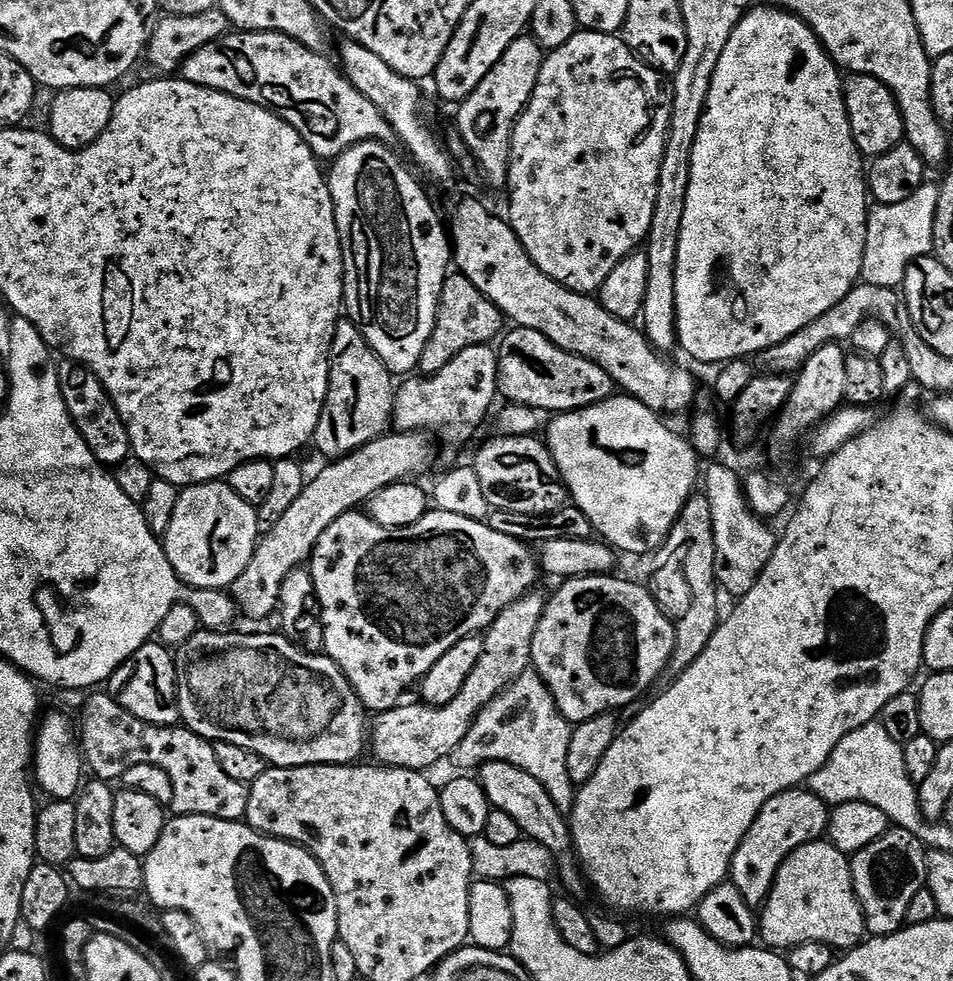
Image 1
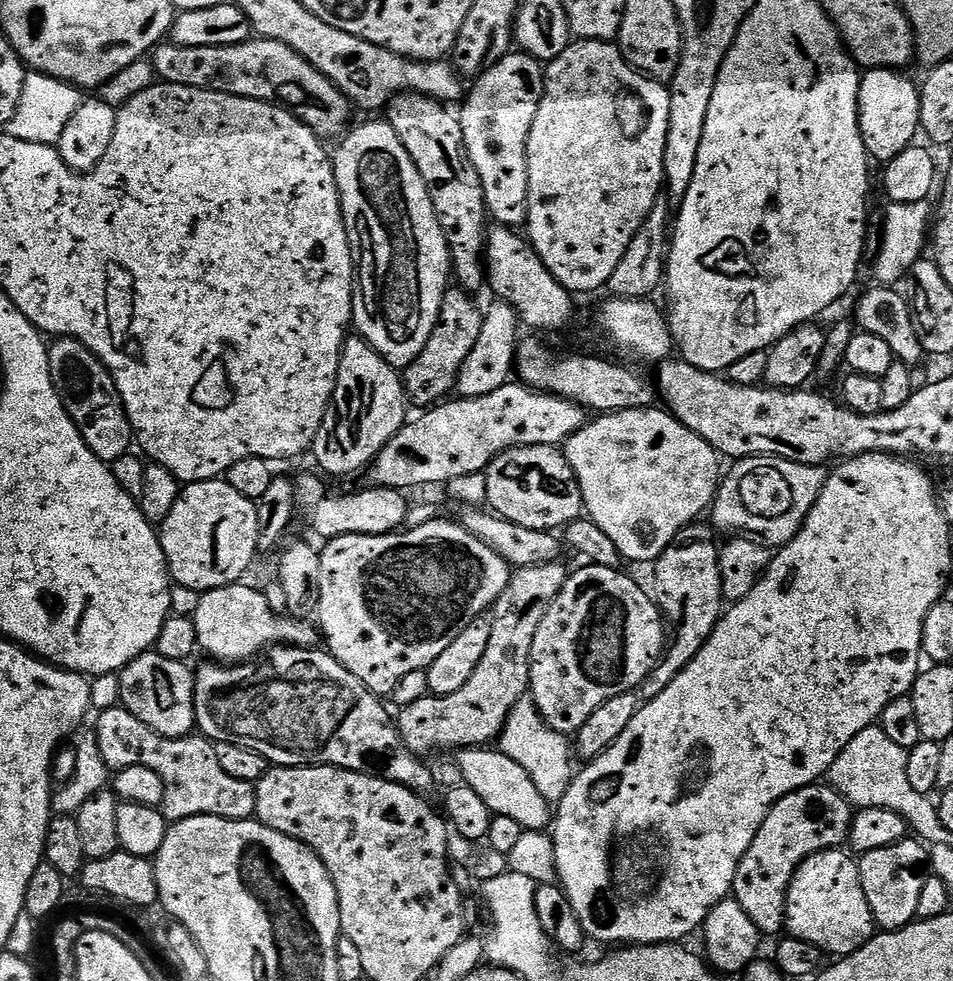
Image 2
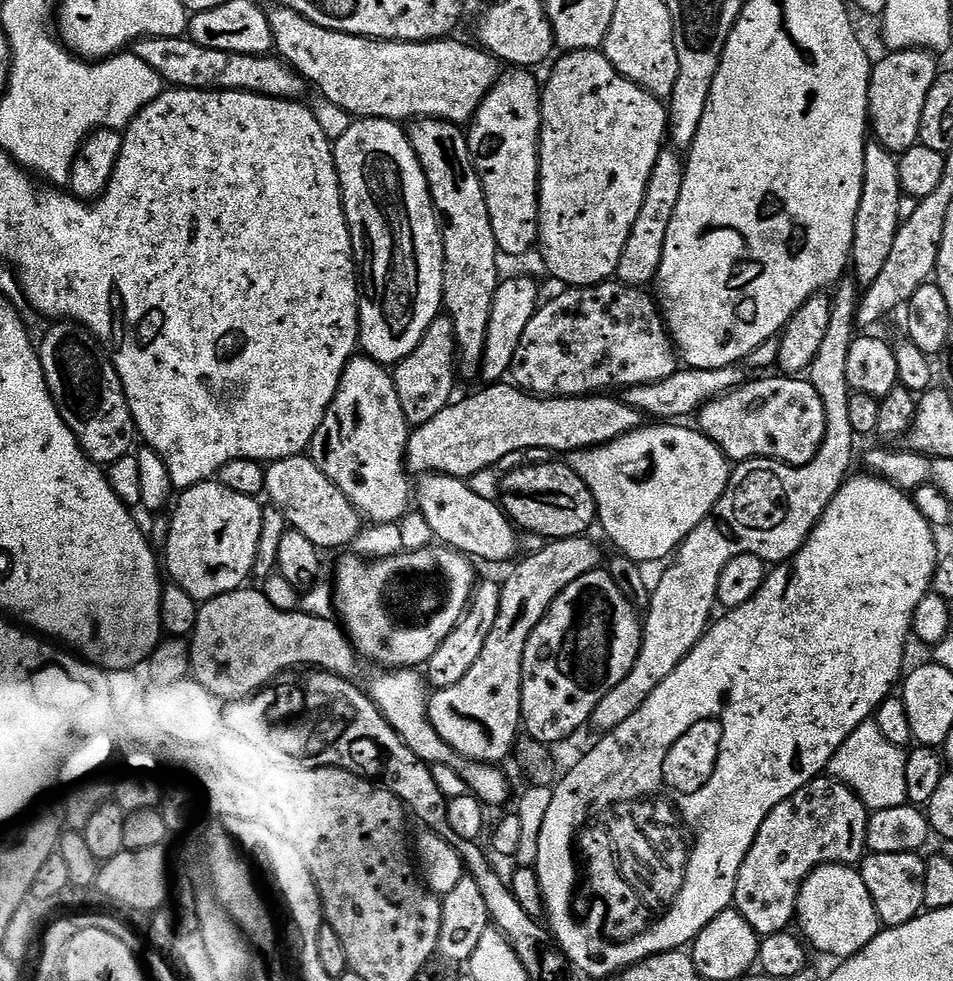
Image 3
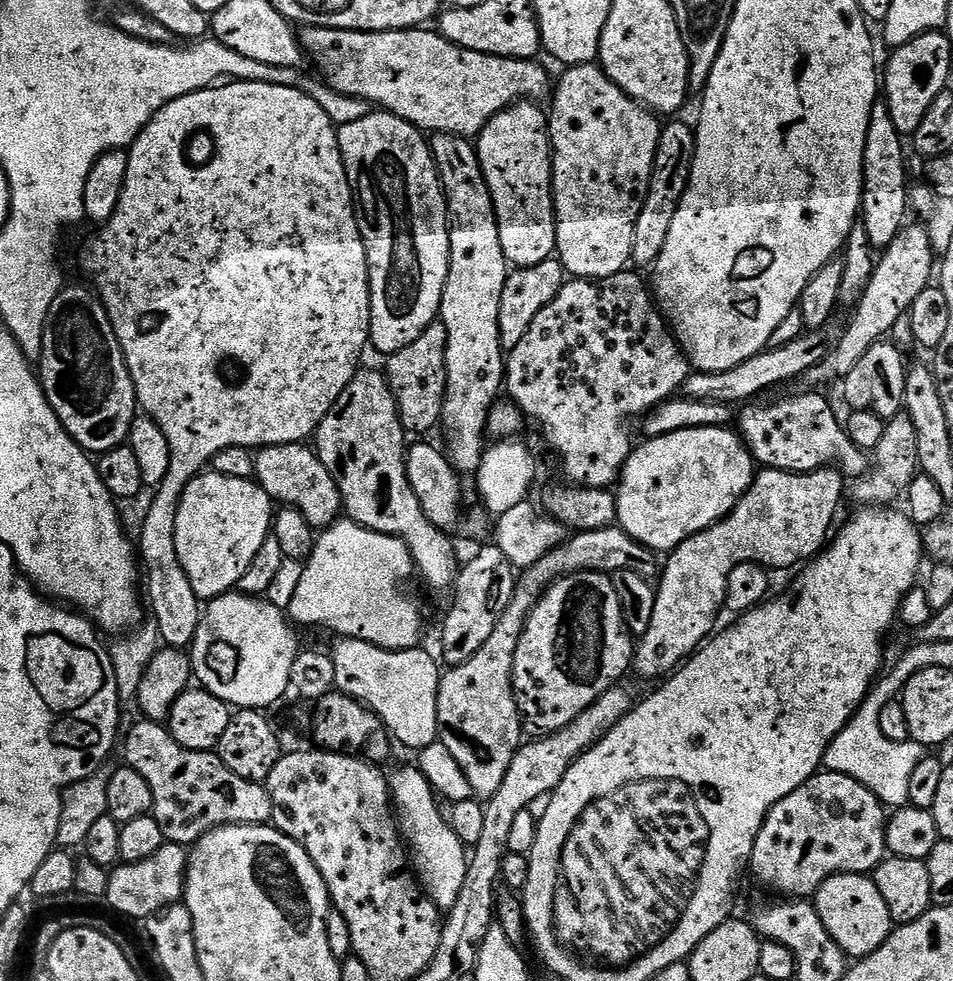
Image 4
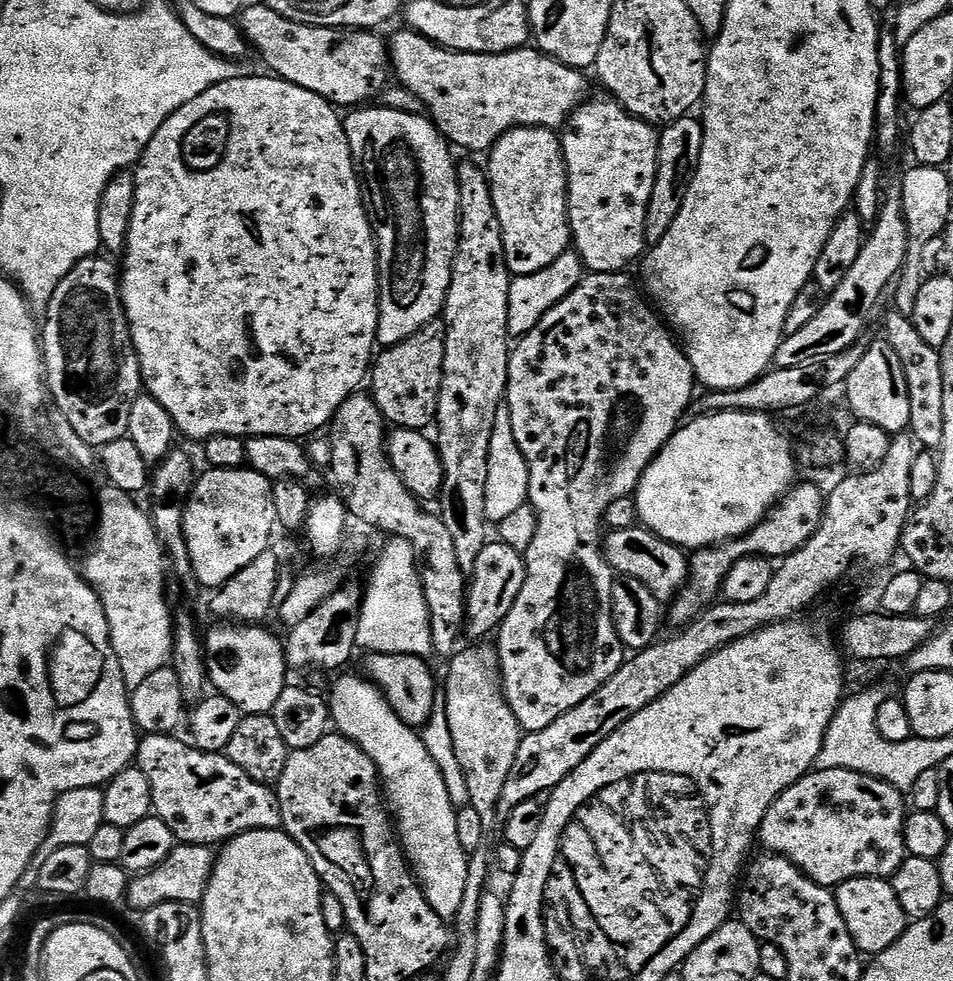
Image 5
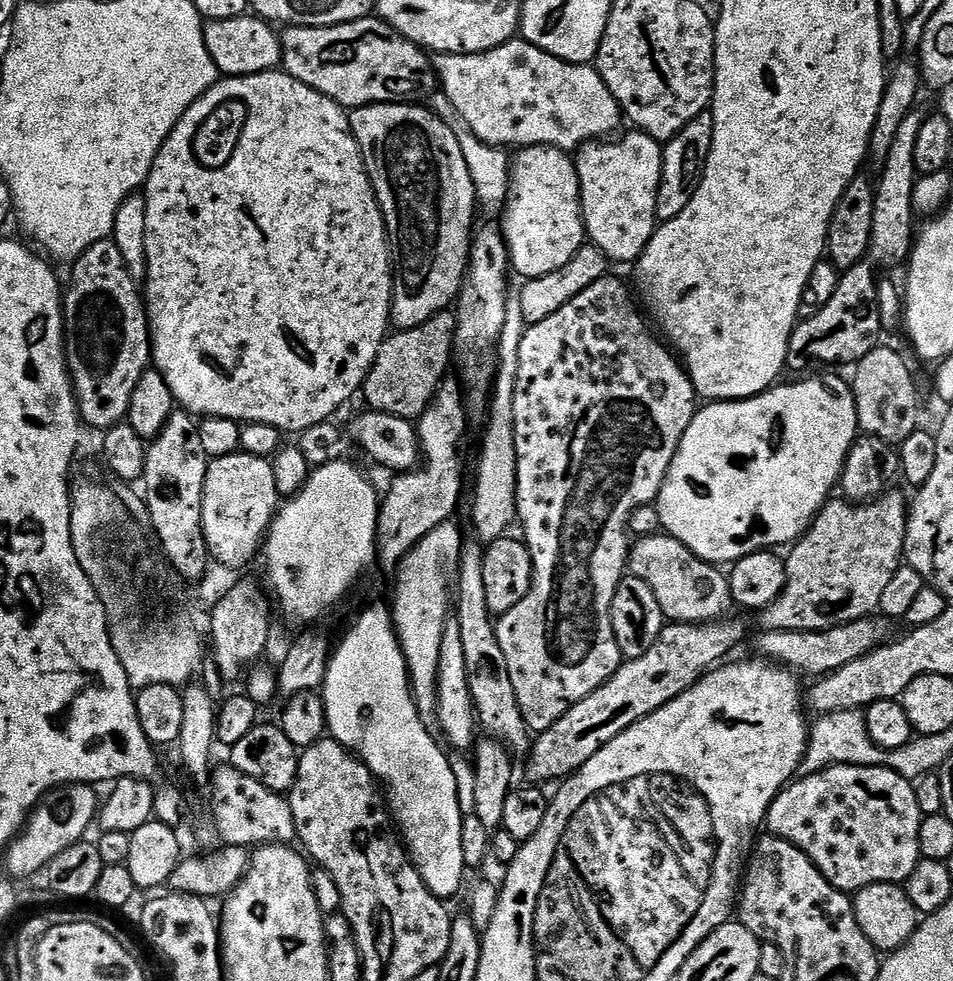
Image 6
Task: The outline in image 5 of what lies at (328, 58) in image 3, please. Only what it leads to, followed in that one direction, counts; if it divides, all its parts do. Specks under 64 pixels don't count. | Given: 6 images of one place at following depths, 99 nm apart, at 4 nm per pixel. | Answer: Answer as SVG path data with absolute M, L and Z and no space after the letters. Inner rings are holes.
M403 30L397 34L393 40L390 40L390 68L397 76L398 84L401 88L412 91L416 98L424 103L424 111L429 120L435 124L437 130L444 135L445 140L449 145L455 146L457 149L465 148L468 152L481 152L487 154L491 152L492 147L498 142L498 138L502 138L502 134L506 134L511 128L551 128L553 130L563 129L564 125L568 123L568 119L572 113L584 103L588 84L584 81L585 73L578 68L571 68L562 62L558 62L552 56L540 51L535 46L525 46L522 48L515 48L510 52L503 52L502 54L474 54L473 52L452 52L449 48L443 48L441 44L436 44L432 40L428 40L422 34L411 30Z

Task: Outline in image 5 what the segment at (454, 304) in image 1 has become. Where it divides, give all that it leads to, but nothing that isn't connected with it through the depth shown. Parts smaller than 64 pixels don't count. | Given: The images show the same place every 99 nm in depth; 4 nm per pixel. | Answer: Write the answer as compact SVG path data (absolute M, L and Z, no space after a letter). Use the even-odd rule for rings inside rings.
M437 318L422 326L422 330L410 338L379 353L370 369L370 395L389 425L415 432L433 427L442 390L447 333L443 319Z

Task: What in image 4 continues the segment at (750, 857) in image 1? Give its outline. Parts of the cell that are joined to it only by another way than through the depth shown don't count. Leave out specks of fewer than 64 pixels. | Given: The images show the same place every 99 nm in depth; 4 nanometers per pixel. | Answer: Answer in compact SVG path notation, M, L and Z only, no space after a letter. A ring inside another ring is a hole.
M821 770L812 776L794 794L782 798L768 811L762 830L758 830L758 838L754 842L750 872L756 875L760 884L773 888L784 898L812 898L816 891L831 876L841 872L875 873L876 867L886 858L886 826L888 816L885 805L880 803L862 782L850 778L846 774L838 774Z

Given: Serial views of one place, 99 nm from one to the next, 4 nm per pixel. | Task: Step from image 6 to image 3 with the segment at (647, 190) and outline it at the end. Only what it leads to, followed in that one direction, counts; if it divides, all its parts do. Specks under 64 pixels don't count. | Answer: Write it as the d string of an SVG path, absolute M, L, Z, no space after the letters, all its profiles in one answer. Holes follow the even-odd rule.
M582 50L581 52L564 52L561 60L552 68L552 73L542 84L542 95L540 98L540 238L538 246L542 250L542 258L550 270L551 274L565 287L587 288L590 285L596 285L609 281L616 273L618 262L622 258L622 252L625 250L626 238L630 238L630 230L634 230L634 221L638 218L638 210L642 210L642 198L646 198L646 186L650 182L650 174L654 170L654 162L658 162L658 154L661 148L666 144L666 133L668 131L668 110L665 101L658 96L651 96L645 88L638 87L633 80L628 80L622 73L616 69L600 50Z

